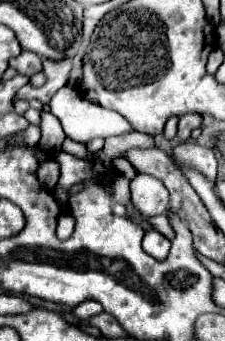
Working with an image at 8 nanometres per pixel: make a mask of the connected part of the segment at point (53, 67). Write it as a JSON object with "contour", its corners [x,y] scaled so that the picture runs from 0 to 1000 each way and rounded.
{"contour":[[[196,173],[196,214],[213,214],[213,232],[187,255],[98,255],[71,279],[71,290],[169,290],[196,308],[213,308],[213,296],[231,290],[231,279],[284,255],[302,243],[302,214],[311,214],[320,191],[311,173],[267,173],[267,179],[231,179],[231,173]]]}

